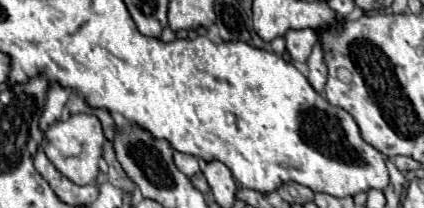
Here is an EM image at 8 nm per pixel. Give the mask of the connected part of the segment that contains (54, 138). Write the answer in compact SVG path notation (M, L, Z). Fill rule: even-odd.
M73 114L65 122L55 122L49 126L45 132L45 154L47 158L55 164L55 168L67 176L71 182L83 186L95 182L99 174L99 158L101 158L101 148L105 142L101 122L97 116L91 114Z

